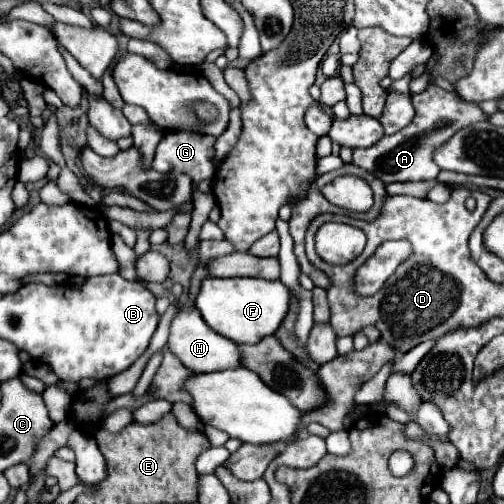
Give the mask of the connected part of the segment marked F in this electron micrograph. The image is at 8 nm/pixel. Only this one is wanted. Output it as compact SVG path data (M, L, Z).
M208 277L202 283L200 295L196 299L196 307L202 319L220 335L232 339L238 345L260 343L260 339L274 335L282 325L288 309L290 309L290 289L280 281L268 279L252 279L252 277L236 277L236 279L218 279Z

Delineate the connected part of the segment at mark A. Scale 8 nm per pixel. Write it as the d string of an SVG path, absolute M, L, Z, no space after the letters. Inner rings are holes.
M428 85L426 91L412 95L412 105L414 105L414 119L410 125L406 125L402 131L382 137L376 145L364 147L364 149L354 149L354 165L370 171L384 183L394 183L394 181L426 181L426 179L436 179L440 169L436 167L432 153L434 147L442 145L446 139L450 139L458 129L466 127L468 123L484 121L488 119L482 109L476 105L460 99L454 93L448 93L440 89L438 85Z

